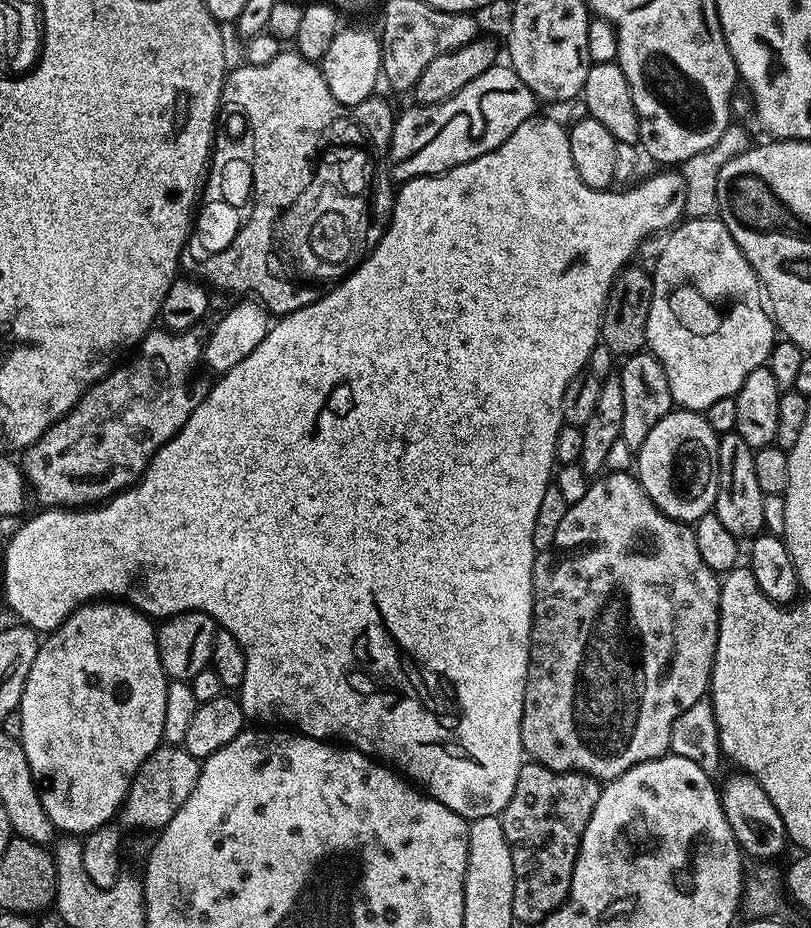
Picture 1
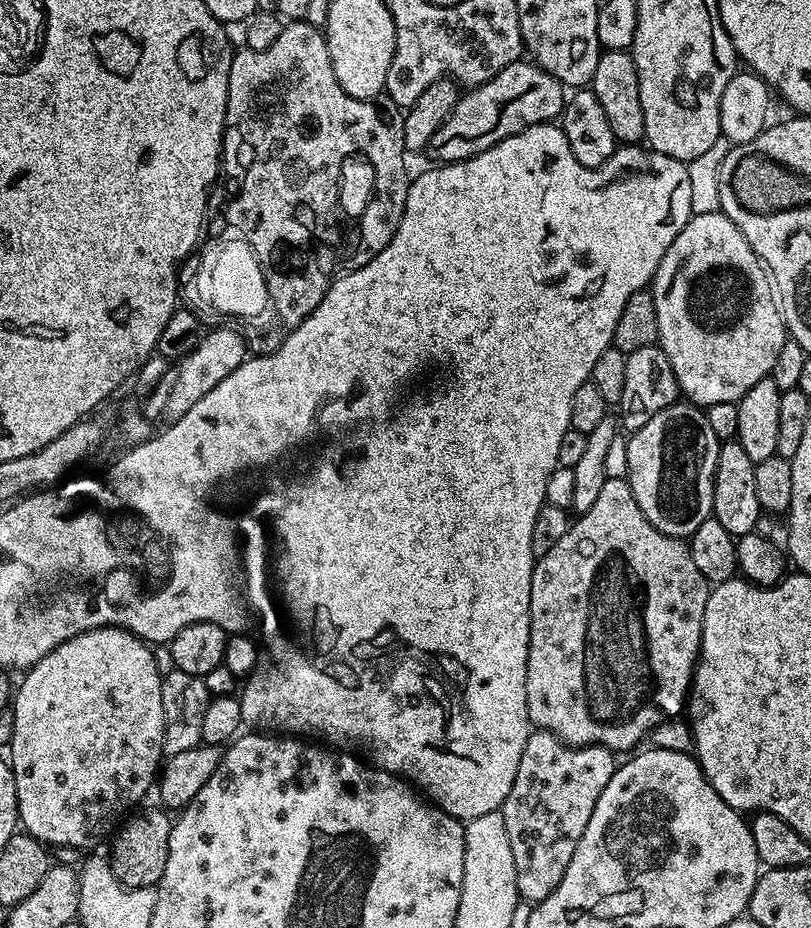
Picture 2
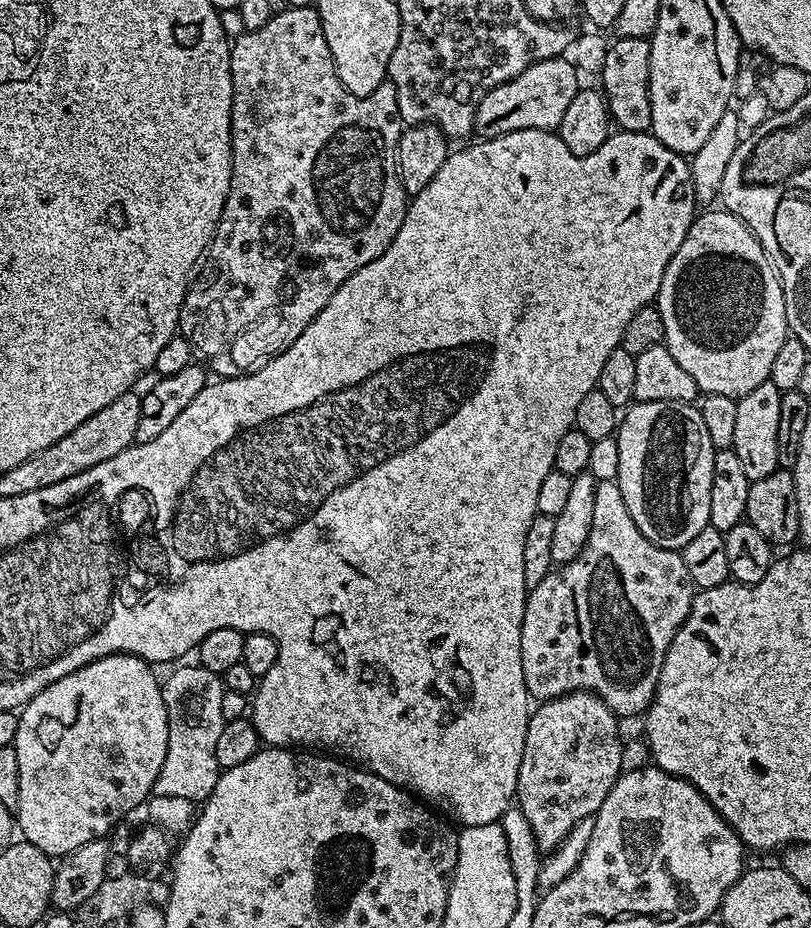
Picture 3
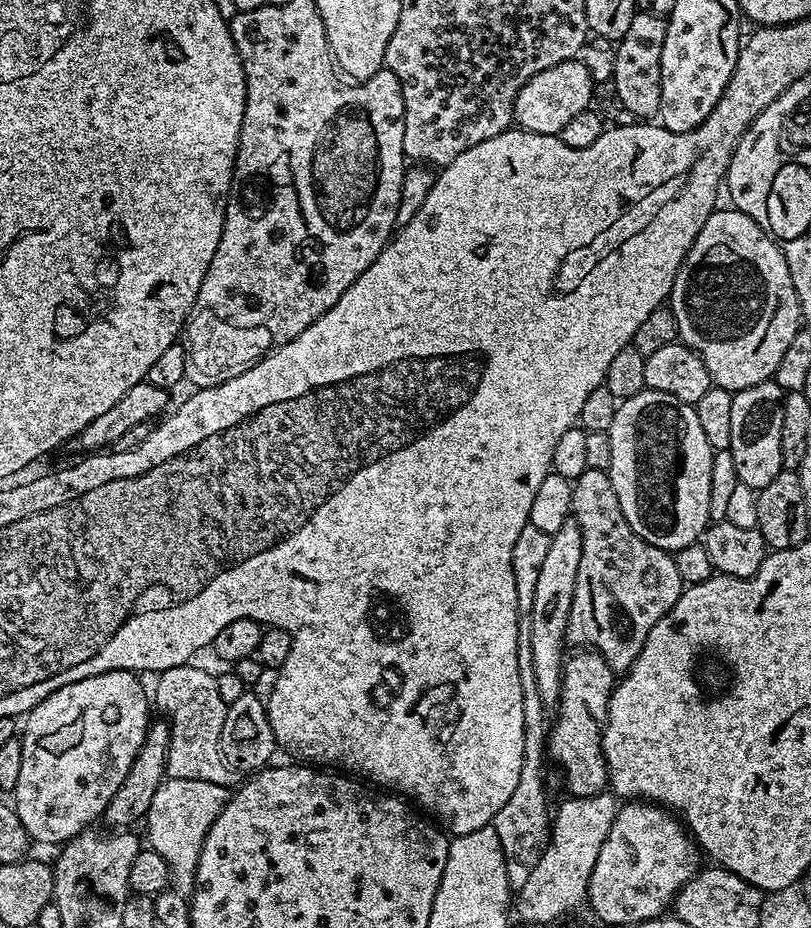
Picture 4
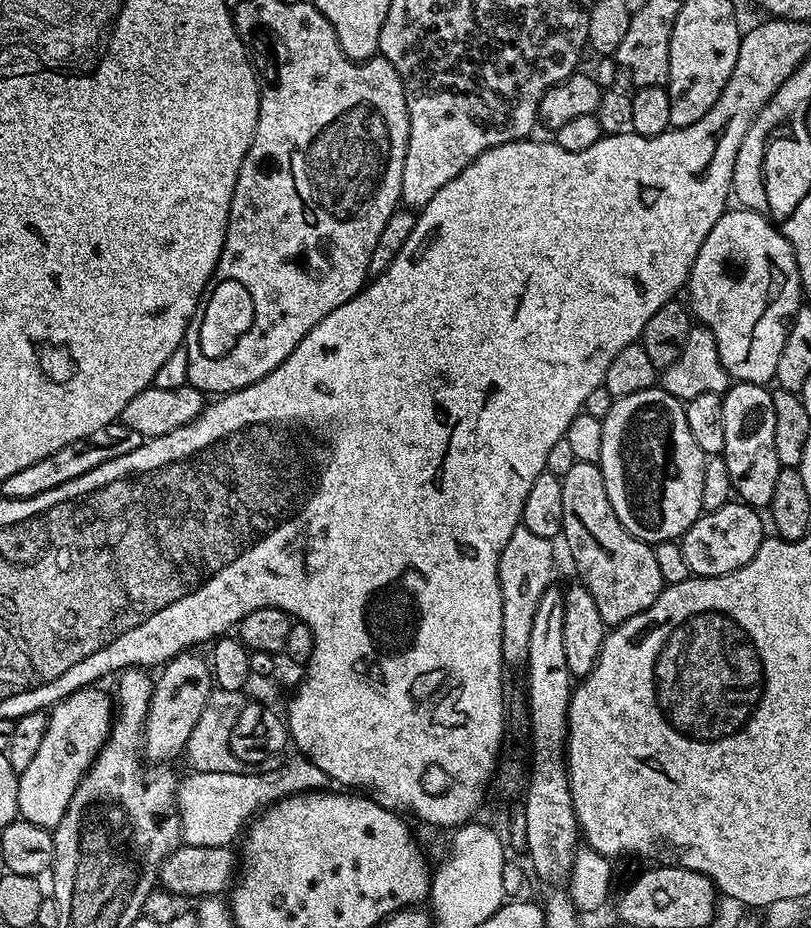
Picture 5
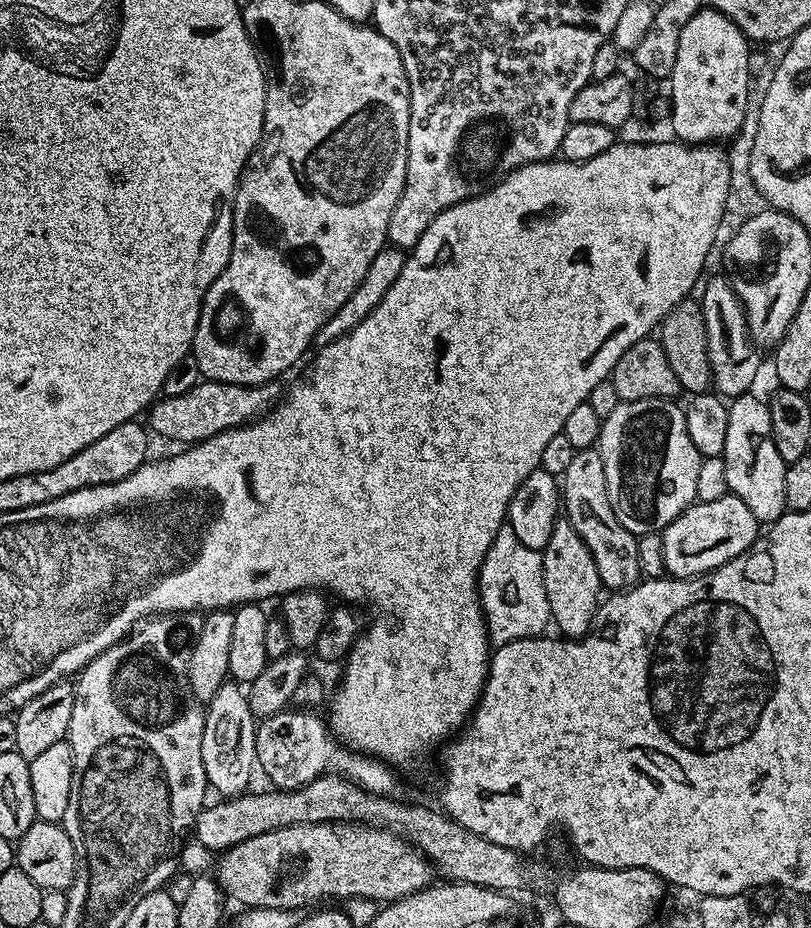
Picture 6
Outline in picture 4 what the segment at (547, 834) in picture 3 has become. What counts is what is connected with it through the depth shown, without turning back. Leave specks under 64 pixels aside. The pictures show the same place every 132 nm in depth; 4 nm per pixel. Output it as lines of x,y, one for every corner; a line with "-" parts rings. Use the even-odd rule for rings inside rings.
580,650
577,656
569,655
564,670
560,703
555,709
556,721
551,721
546,736
546,752
560,763
564,771
564,784
573,797
598,795
608,784
608,767
604,757
604,721
608,719
608,698
617,683
617,673
594,650

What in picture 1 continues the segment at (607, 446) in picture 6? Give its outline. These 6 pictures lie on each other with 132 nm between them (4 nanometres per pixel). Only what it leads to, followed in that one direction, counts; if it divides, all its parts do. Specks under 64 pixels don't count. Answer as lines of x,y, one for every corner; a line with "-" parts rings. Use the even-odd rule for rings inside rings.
673,410
646,434
646,442
634,456
634,472
660,512
675,520
695,522
716,507
719,453
720,436
701,413

